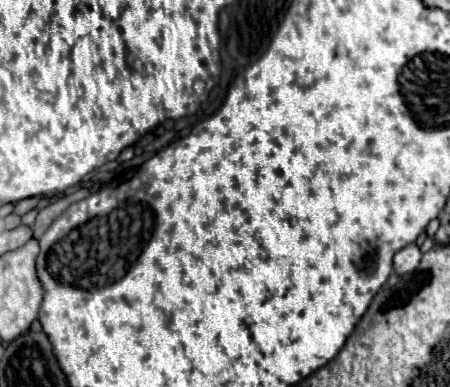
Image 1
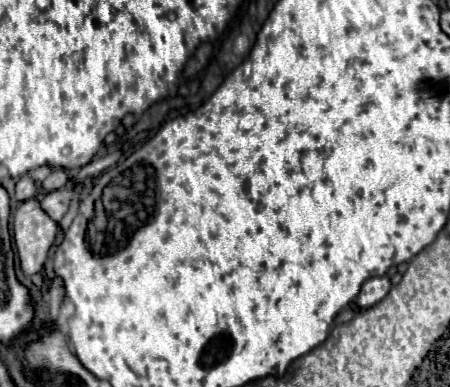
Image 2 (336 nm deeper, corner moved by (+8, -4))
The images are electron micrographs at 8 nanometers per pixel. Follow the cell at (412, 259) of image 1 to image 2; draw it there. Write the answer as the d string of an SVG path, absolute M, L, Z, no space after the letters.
M378 276L378 278L370 278L362 284L358 296L356 296L356 306L358 308L370 308L372 304L380 302L388 290L390 290L390 280L386 276Z

